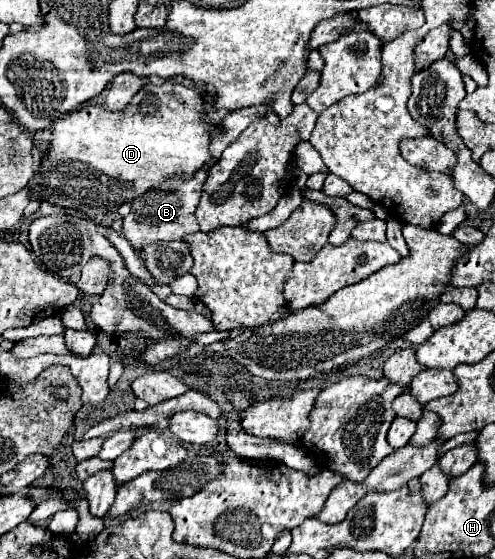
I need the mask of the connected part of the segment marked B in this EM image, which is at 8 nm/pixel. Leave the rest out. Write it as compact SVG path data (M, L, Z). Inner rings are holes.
M206 166L206 170L200 170L190 182L166 182L166 186L158 186L150 190L150 194L144 194L142 198L136 198L132 202L132 210L124 218L122 230L126 240L132 244L136 252L142 252L142 248L148 244L184 240L188 234L194 234L200 230L194 210L198 206L198 198L200 198L208 168L210 166Z

